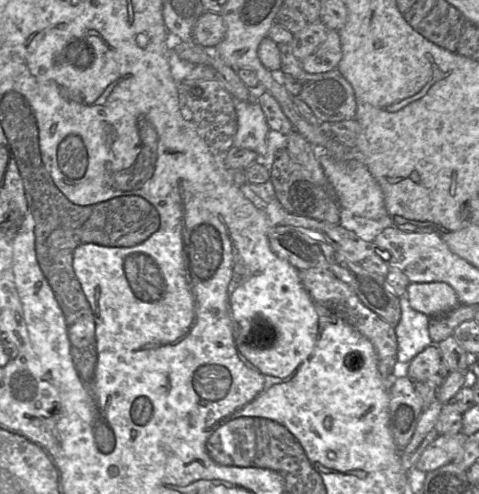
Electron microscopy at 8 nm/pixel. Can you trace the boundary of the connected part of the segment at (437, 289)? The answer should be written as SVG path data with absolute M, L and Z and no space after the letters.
M445 282L409 283L407 294L410 306L429 317L447 313L460 304L455 290Z

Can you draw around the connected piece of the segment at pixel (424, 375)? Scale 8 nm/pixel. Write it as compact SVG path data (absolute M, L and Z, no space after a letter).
M432 344L416 355L410 362L408 377L414 382L431 382L439 387L448 377L450 371L445 364L441 351Z

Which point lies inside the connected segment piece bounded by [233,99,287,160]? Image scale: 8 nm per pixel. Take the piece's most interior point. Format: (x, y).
(253, 132)

